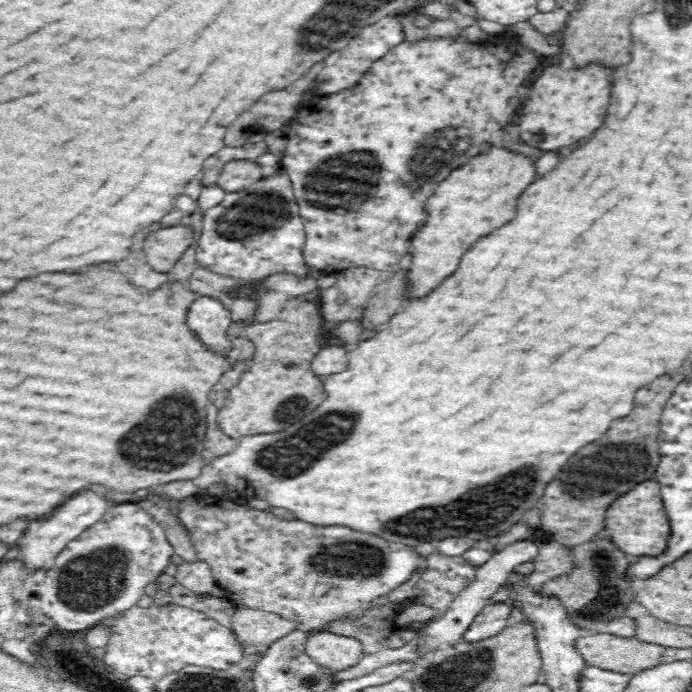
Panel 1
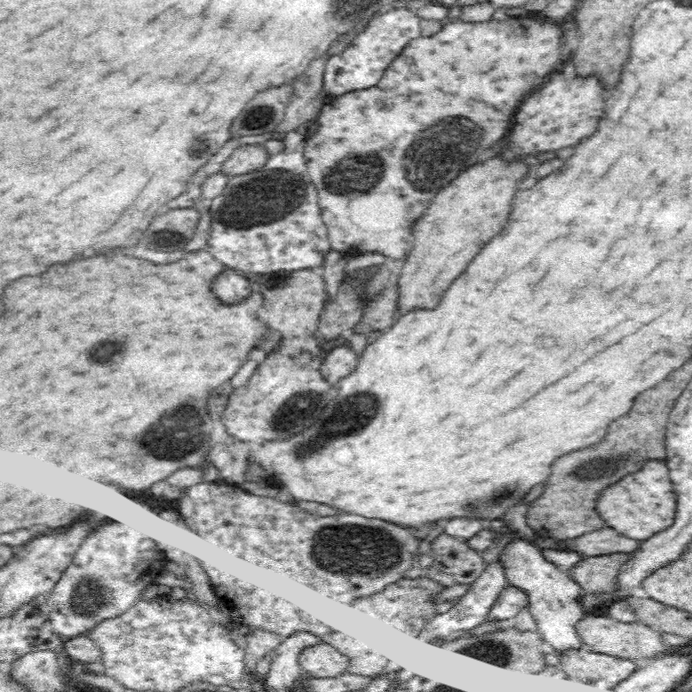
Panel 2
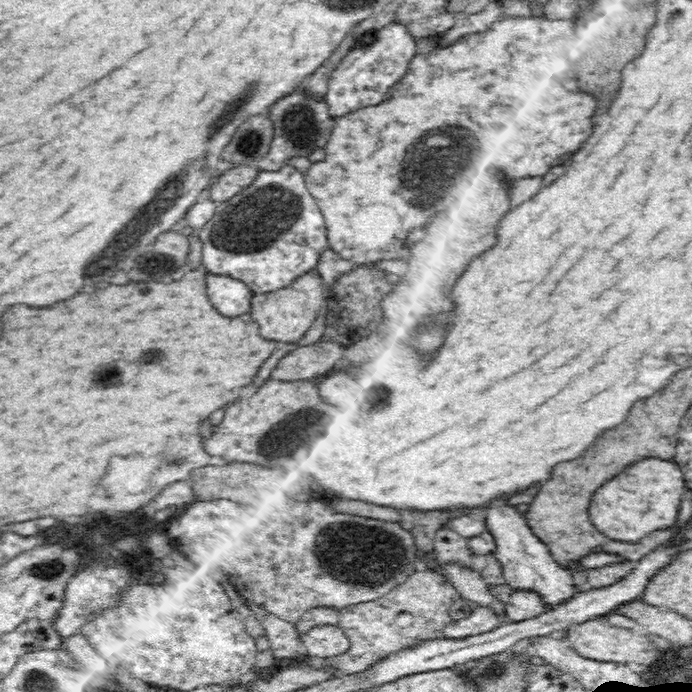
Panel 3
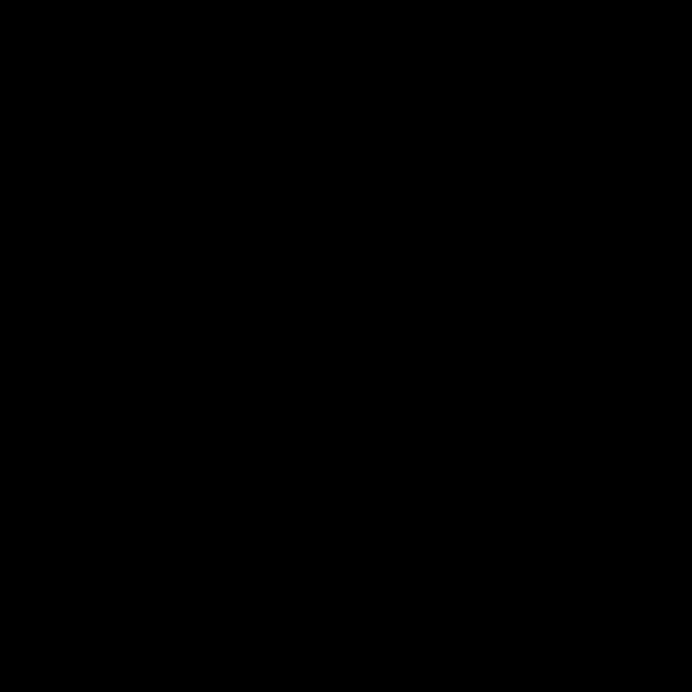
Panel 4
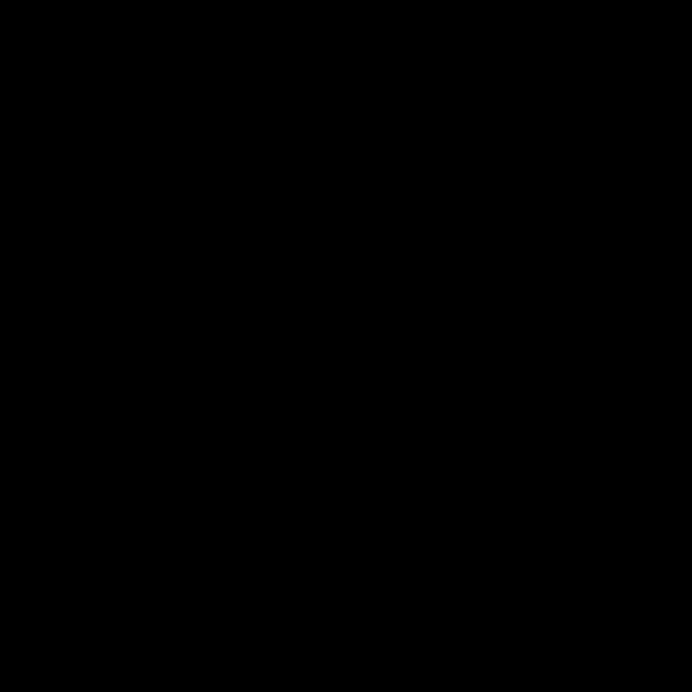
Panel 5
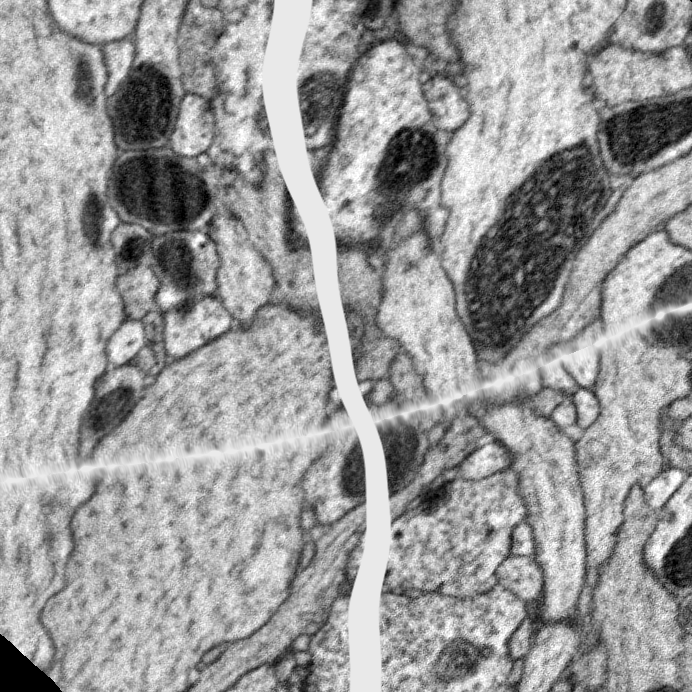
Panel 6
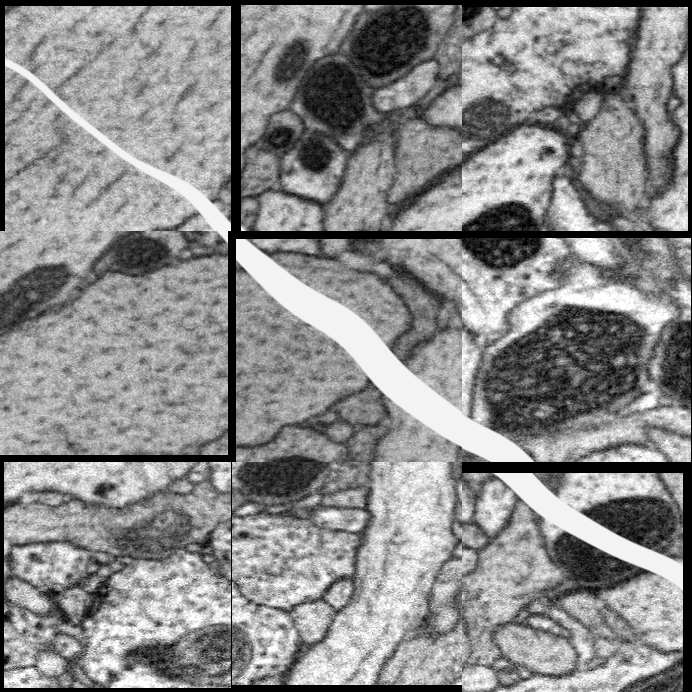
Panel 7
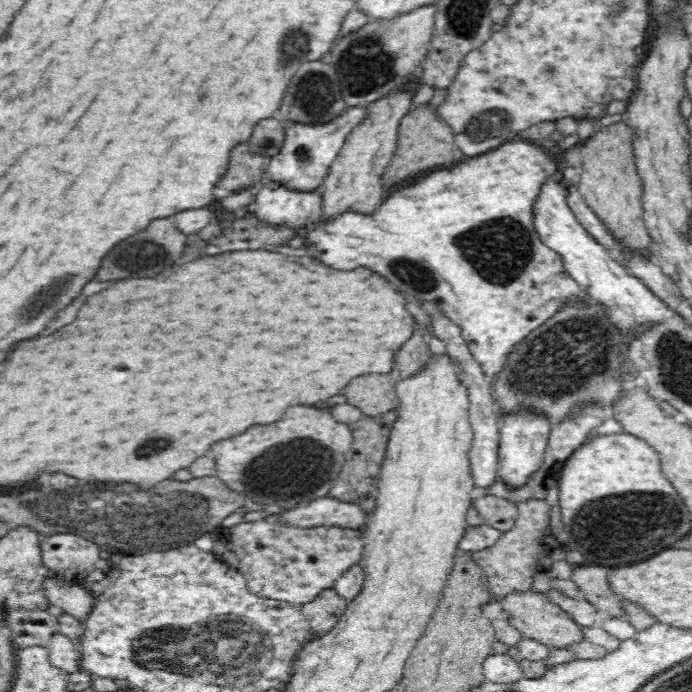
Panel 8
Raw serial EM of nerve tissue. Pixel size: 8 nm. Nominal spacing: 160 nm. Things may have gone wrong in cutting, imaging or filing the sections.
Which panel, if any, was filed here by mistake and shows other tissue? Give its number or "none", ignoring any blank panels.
none

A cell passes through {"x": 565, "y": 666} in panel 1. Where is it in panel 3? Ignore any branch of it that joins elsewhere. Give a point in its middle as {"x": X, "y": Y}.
{"x": 528, "y": 566}

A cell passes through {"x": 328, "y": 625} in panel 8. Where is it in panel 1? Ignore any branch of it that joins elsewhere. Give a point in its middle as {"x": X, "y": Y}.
{"x": 337, "y": 652}

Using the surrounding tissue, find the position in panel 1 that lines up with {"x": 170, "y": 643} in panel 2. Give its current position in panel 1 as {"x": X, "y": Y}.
{"x": 173, "y": 636}

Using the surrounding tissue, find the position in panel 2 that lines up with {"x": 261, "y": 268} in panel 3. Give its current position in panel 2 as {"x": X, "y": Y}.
{"x": 272, "y": 245}

